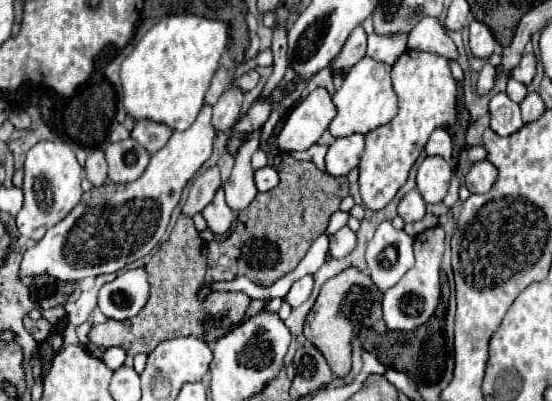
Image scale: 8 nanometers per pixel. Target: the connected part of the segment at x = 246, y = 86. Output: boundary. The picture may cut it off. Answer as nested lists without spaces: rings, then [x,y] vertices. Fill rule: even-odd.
[[[246,72],[246,74],[242,74],[242,78],[234,78],[230,82],[230,86],[232,88],[240,88],[242,92],[248,92],[248,90],[252,90],[258,84],[258,80],[260,80],[258,72]]]

